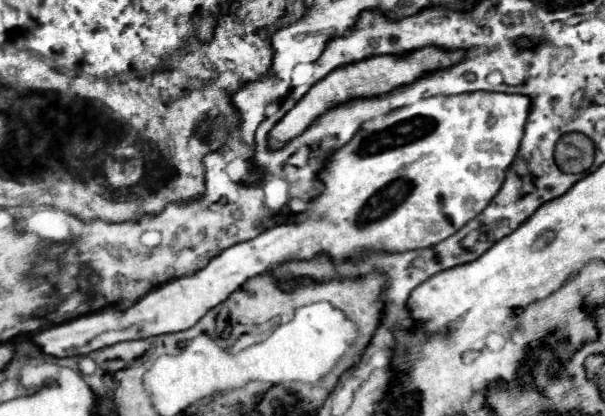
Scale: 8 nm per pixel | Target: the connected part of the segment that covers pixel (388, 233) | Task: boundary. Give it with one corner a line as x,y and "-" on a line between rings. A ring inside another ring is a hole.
462,93
448,97
428,97
424,101
416,101
402,109
392,111
388,117
372,121
364,125
354,139
342,149
334,151
328,159
322,181
326,189
312,199
314,207
296,215
292,223
276,225
268,231
262,231
254,239
236,243
224,249
218,257
214,257
204,269
194,273
192,277
180,277
162,285
160,289
148,293
134,307
126,311
104,309
100,313
82,315
72,321
64,321
64,325
50,325
32,333
32,341
42,347
44,353
54,357
72,357
86,355
106,345
114,345
128,339
144,339
162,333
176,333
190,329
200,317
204,317
212,307
222,303
232,291
240,289
250,277
256,277
268,271
272,265
290,261
290,259
312,259
320,253
326,253
332,261
344,261
348,257
360,257
362,251
388,251
400,253
408,249
432,247
460,227
464,227
470,219
474,219
498,193
504,183
506,169
518,153
524,125
530,113
530,97
516,93
-
312,215
324,215
322,221
310,219

